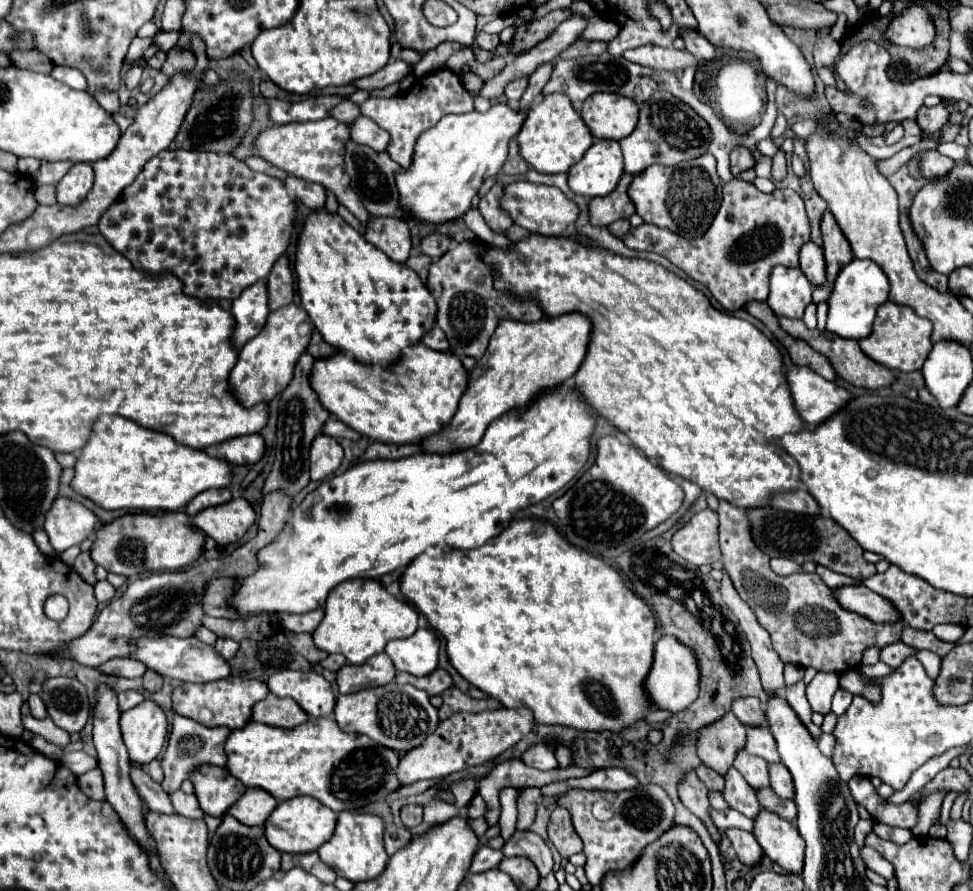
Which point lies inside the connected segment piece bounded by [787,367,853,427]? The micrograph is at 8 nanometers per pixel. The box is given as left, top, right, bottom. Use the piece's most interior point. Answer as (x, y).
(815, 398)

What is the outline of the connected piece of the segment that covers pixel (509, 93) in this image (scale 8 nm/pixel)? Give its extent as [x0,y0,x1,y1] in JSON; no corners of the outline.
[505,77,527,107]

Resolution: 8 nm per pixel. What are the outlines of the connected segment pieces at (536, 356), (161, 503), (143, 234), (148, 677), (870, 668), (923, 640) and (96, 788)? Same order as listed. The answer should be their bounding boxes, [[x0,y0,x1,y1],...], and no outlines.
[[421,311,593,453],[71,415,231,511],[99,149,297,299],[143,669,163,691],[857,661,895,677],[901,627,955,657],[79,769,105,799]]

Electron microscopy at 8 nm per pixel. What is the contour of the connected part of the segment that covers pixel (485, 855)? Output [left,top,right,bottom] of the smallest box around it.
[471,845,503,873]

